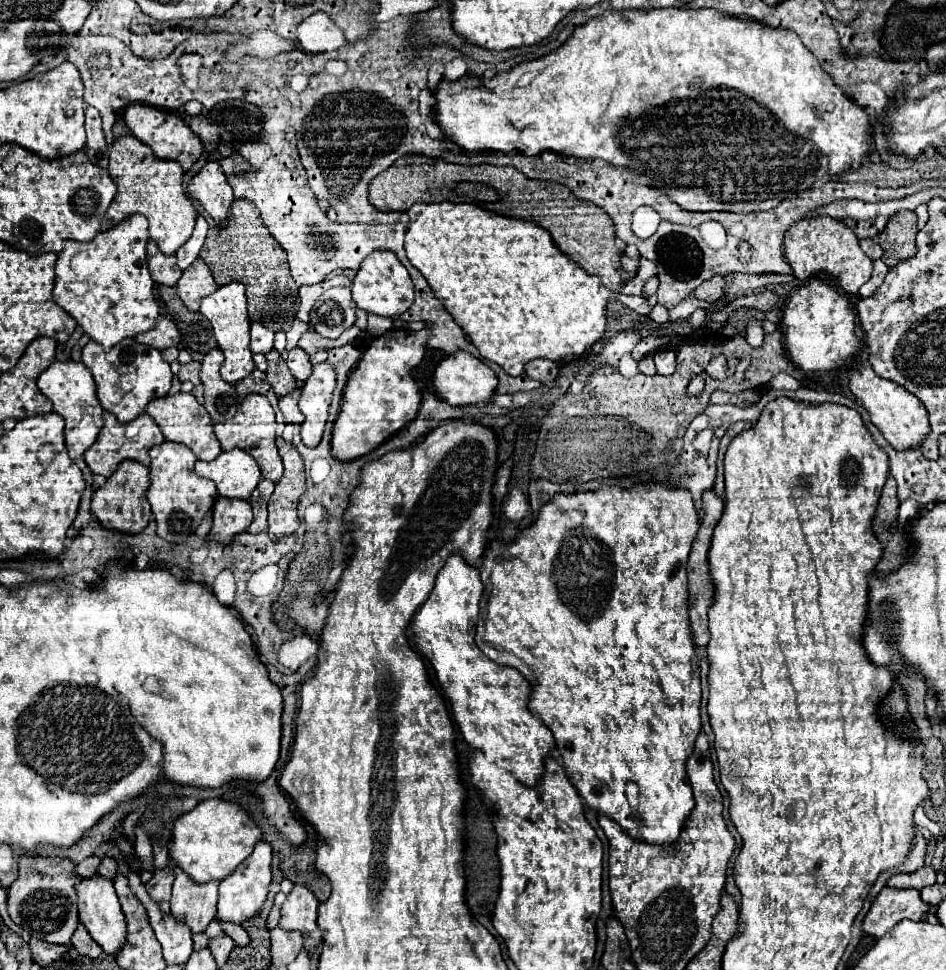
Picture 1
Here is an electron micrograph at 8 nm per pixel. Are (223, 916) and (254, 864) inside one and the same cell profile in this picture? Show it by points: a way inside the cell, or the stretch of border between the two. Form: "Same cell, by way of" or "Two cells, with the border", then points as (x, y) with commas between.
Same cell, by way of (228, 895), (247, 881)

